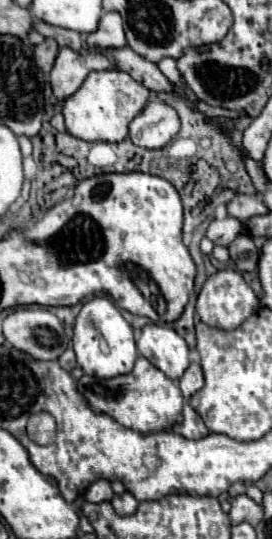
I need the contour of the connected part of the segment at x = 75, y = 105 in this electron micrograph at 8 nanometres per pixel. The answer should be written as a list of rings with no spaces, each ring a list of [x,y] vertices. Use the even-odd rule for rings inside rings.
[[[93,71],[85,79],[85,83],[63,101],[63,117],[67,131],[83,141],[107,141],[107,143],[121,143],[129,135],[129,121],[145,105],[151,101],[153,93],[145,89],[145,85],[137,85],[133,77],[125,71]]]

